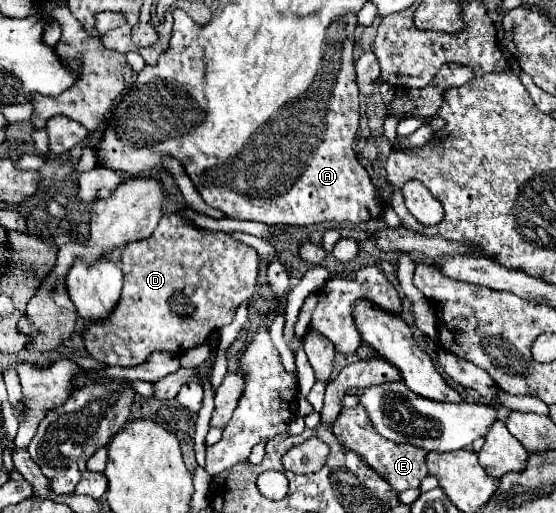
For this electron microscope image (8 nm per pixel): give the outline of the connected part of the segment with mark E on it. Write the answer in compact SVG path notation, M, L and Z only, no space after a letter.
M355 406L351 410L343 408L337 422L335 422L335 432L337 432L339 440L345 442L345 446L349 450L355 450L361 458L365 458L365 462L369 462L369 466L373 466L373 470L377 470L391 484L391 488L395 492L419 488L421 480L427 476L427 466L425 466L427 452L421 448L409 446L409 444L395 444L395 442L389 442L383 436L379 436L373 430L373 426L361 406Z

